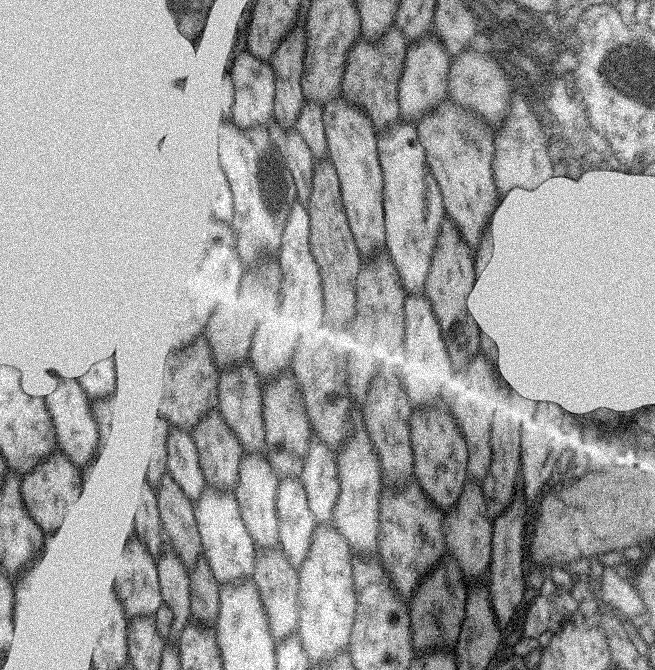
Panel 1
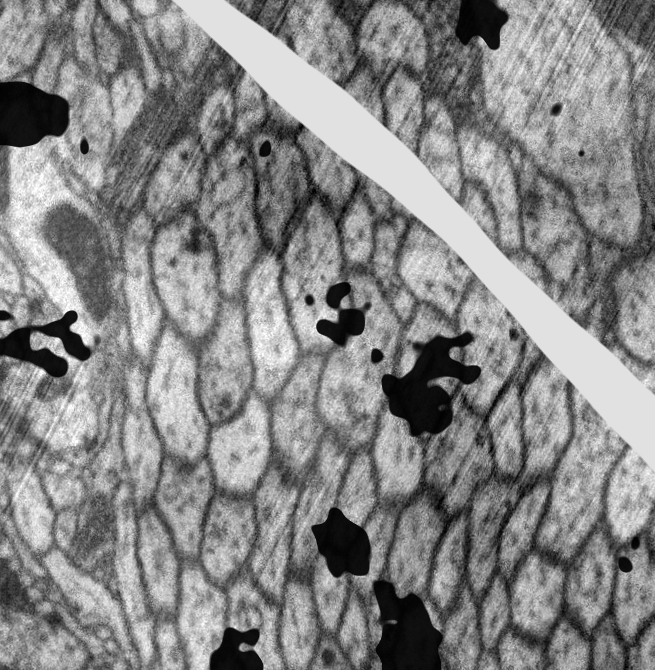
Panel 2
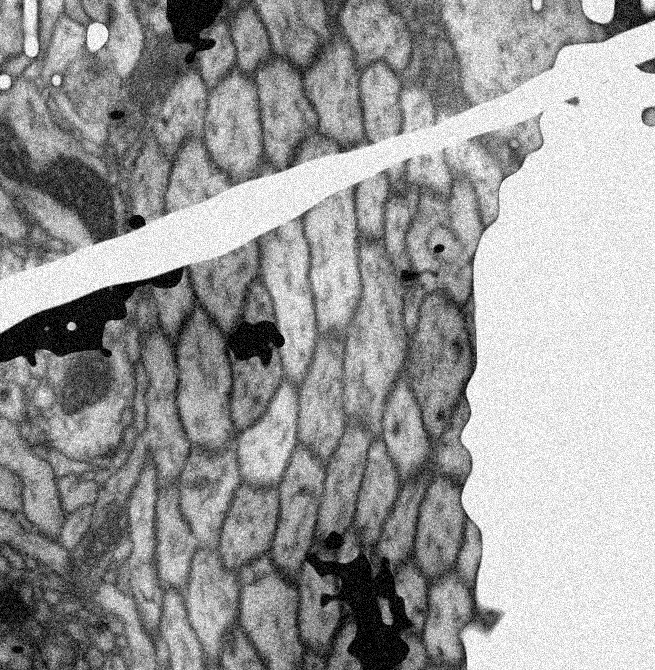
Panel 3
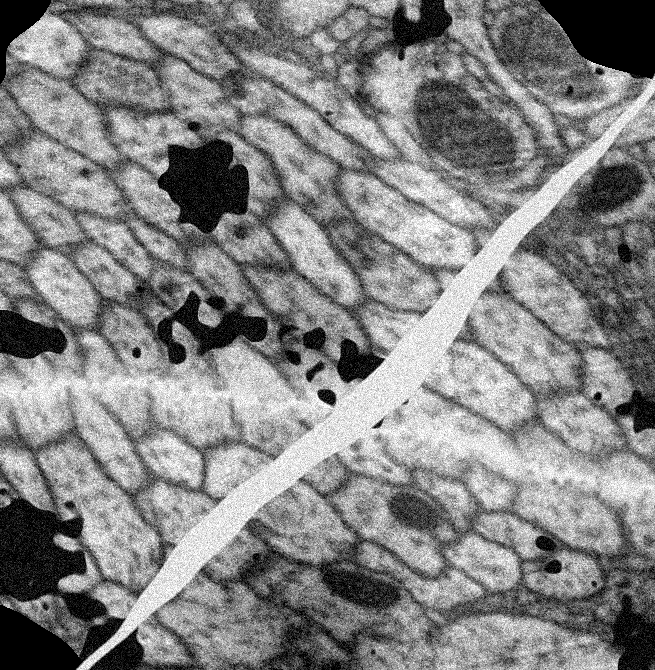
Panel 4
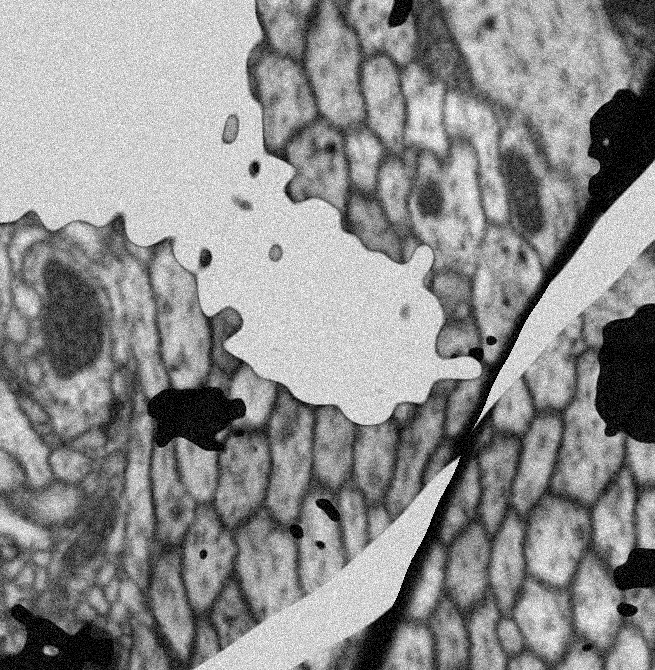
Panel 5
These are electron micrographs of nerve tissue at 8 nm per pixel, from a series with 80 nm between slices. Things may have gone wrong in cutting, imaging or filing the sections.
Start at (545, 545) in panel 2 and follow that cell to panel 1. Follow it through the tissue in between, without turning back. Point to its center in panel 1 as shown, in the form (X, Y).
(6, 378)

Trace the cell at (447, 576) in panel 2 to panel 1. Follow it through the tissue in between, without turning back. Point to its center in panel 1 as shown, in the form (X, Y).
(182, 462)

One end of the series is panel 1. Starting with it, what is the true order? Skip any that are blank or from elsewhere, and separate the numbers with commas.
1, 4, 5, 3, 2

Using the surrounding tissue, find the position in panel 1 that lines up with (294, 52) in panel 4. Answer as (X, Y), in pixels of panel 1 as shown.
(553, 493)

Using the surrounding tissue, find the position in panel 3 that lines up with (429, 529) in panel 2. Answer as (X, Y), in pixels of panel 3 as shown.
(452, 532)

